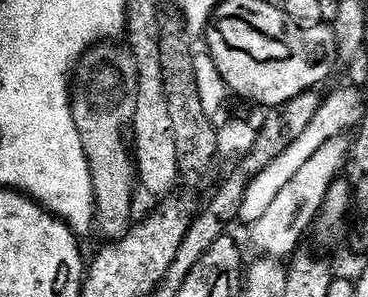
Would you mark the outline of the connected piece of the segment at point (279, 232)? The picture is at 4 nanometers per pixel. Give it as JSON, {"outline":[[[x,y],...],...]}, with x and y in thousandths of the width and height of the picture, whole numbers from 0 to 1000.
{"outline":[[[940,461],[899,468],[861,508],[856,522],[764,633],[753,657],[753,673],[726,710],[709,741],[698,741],[693,758],[679,764],[682,815],[704,838],[707,859],[728,869],[780,875],[815,838],[823,798],[834,788],[834,771],[859,758],[867,731],[867,704],[883,687],[883,660],[908,613],[924,609],[932,569],[948,559],[948,478]]]}

